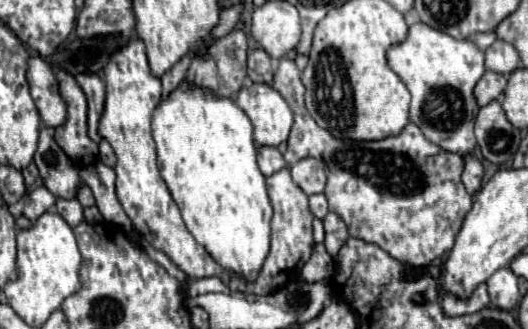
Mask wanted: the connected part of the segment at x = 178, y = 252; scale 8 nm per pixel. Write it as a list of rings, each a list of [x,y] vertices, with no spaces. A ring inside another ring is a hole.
[[[132,39],[122,45],[104,67],[106,83],[106,107],[100,119],[100,135],[112,145],[116,153],[116,191],[126,215],[130,217],[134,229],[158,251],[166,253],[172,263],[182,269],[190,279],[200,277],[224,277],[224,269],[206,253],[202,245],[188,233],[180,209],[174,203],[160,171],[156,165],[156,145],[150,131],[152,111],[162,97],[162,85],[156,75],[152,75],[146,59],[146,49],[140,39]]]

